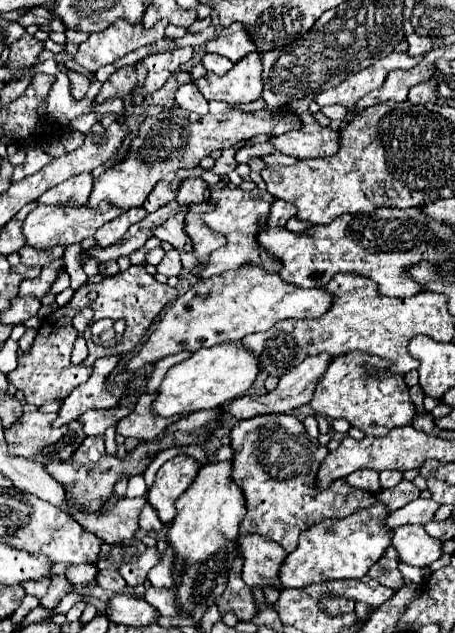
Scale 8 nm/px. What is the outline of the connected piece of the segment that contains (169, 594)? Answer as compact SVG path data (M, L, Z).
M151 587L149 591L145 591L145 601L149 605L153 605L161 615L179 615L177 607L175 607L175 591L173 589L159 589L159 587Z

